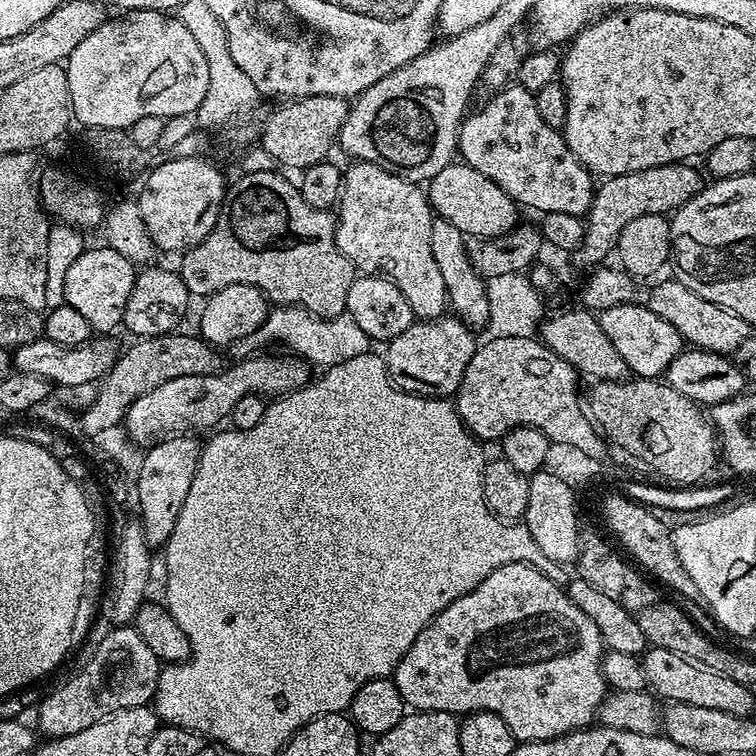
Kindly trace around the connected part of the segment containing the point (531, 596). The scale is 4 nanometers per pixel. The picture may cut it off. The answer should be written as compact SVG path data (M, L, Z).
M507 564L496 568L474 590L470 590L462 598L450 602L426 625L414 638L410 650L398 662L394 679L398 690L402 694L405 705L409 709L421 712L450 712L453 714L467 714L470 712L493 712L510 726L510 730L516 735L517 741L531 742L533 740L552 740L555 736L562 736L566 732L574 732L589 727L597 715L600 703L606 695L606 681L602 667L602 657L606 651L603 636L594 622L570 602L567 591L561 585L554 583L546 574L542 574L537 568L531 568L528 564Z

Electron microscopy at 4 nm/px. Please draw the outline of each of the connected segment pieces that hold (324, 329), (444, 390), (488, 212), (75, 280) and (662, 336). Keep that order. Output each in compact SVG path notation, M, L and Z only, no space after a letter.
M277 305L269 311L267 319L258 330L246 335L245 338L236 338L230 342L226 345L226 352L233 361L245 360L265 349L262 347L273 341L286 344L289 351L309 360L313 365L320 364L319 367L322 368L348 361L368 352L372 346L372 341L365 331L346 312L336 317L319 318L300 305Z
M443 314L437 316L434 320L417 319L406 331L398 334L398 338L387 341L386 363L388 365L388 375L396 382L417 380L420 385L415 385L414 391L418 396L451 397L459 388L460 383L464 381L466 366L477 350L478 339L476 340L476 336L477 333L455 314Z
M463 162L450 163L440 173L432 177L426 188L426 195L428 203L432 205L433 213L444 216L450 222L454 222L454 226L458 226L458 230L468 238L499 237L502 230L515 225L518 220L518 217L516 217L518 208L513 200L497 184L490 182L490 178L486 178L486 174L478 174L478 170L474 170L469 164Z
M88 246L62 279L63 299L67 304L80 310L89 319L93 329L112 330L120 328L124 312L127 310L130 296L136 285L137 269L132 268L133 261L118 250L107 246L94 248Z
M643 303L619 304L603 309L598 316L602 330L606 330L606 338L614 342L614 350L622 354L624 368L629 373L640 378L660 378L667 373L670 362L680 355L682 351L682 341L678 330L670 326L658 314L654 314Z

